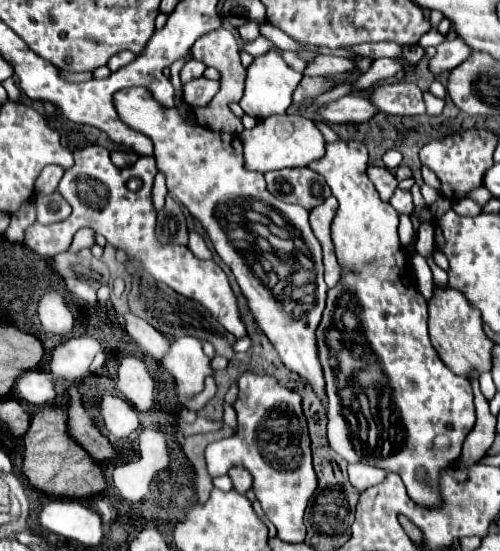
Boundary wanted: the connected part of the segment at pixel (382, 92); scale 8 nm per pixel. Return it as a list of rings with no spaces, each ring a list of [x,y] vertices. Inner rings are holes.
[[[395,82],[375,86],[369,98],[379,112],[399,114],[399,116],[419,116],[425,114],[423,94],[413,82]]]

